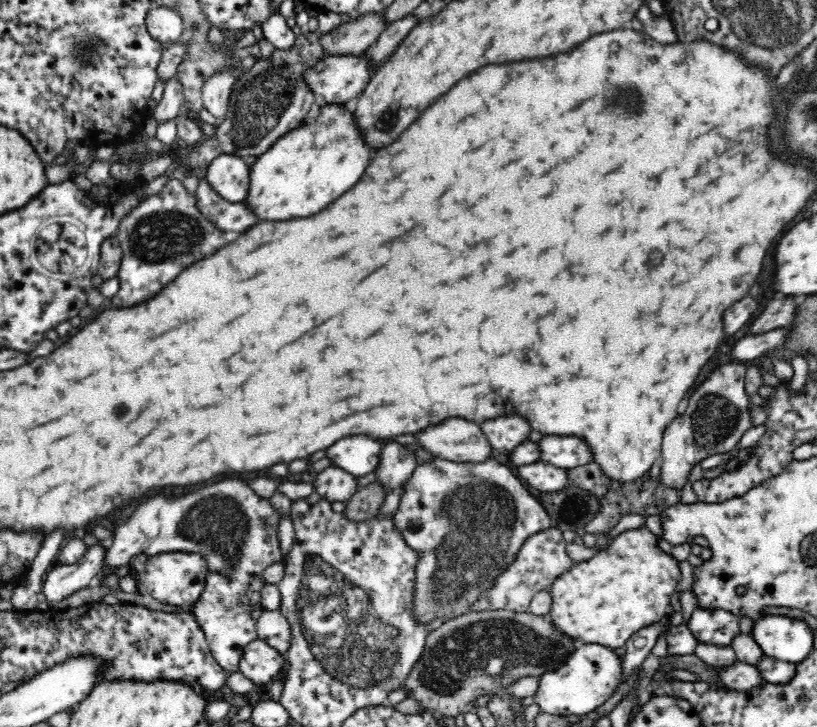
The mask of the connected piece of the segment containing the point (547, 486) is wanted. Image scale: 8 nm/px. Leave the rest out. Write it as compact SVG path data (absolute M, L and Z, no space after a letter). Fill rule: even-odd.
M534 462L516 468L517 476L528 486L542 490L542 492L554 492L570 485L568 470L548 464L548 462Z

